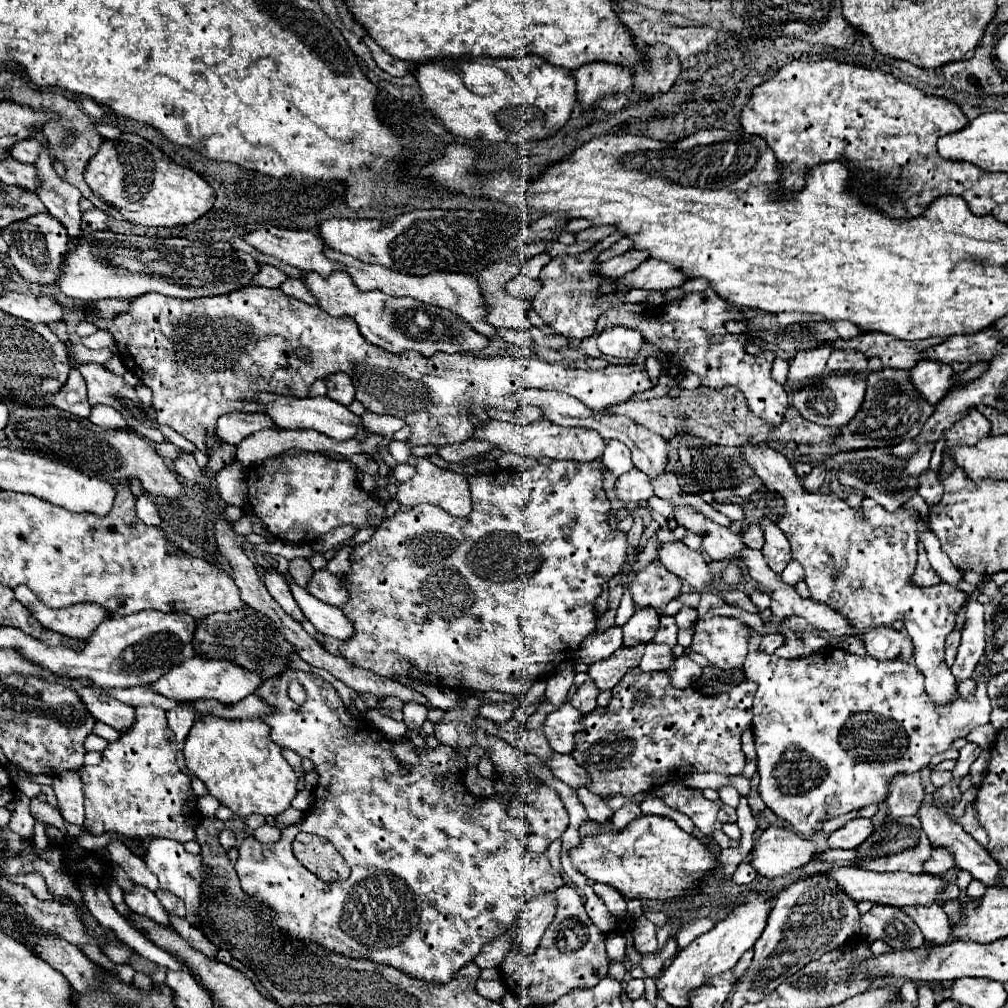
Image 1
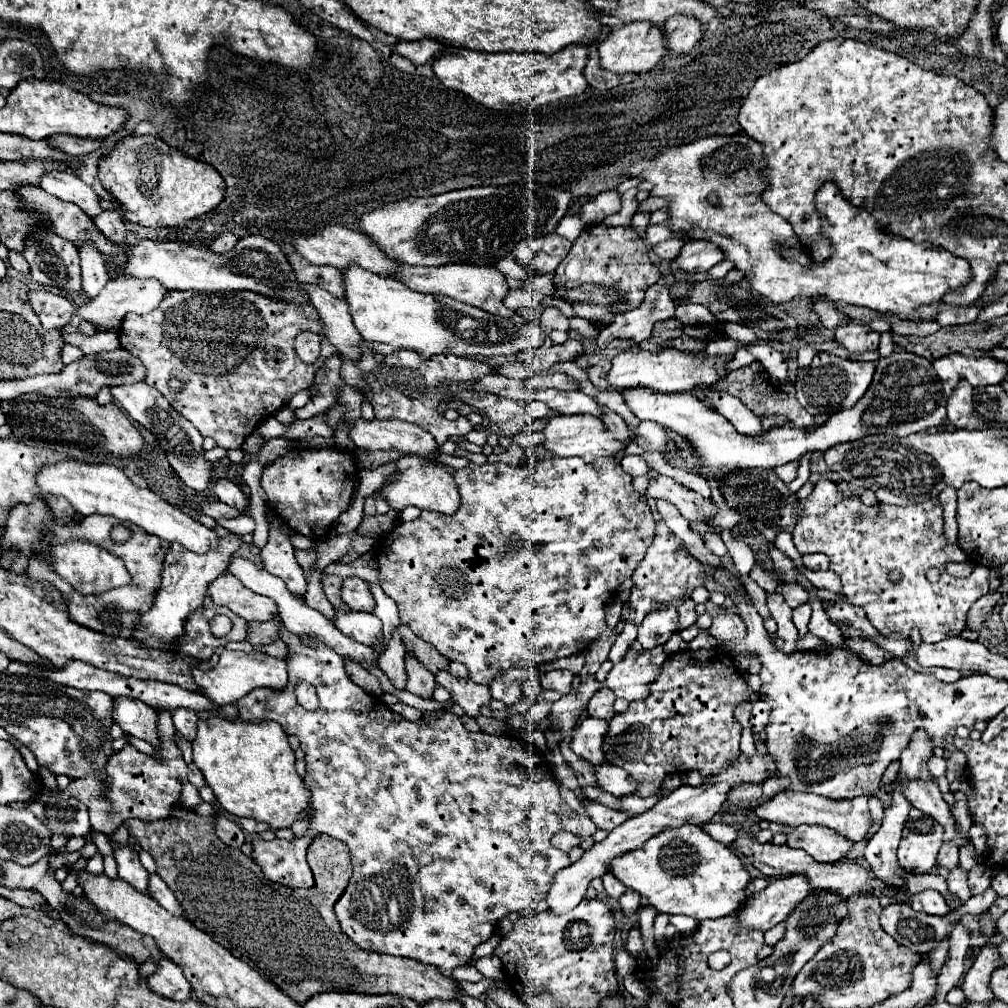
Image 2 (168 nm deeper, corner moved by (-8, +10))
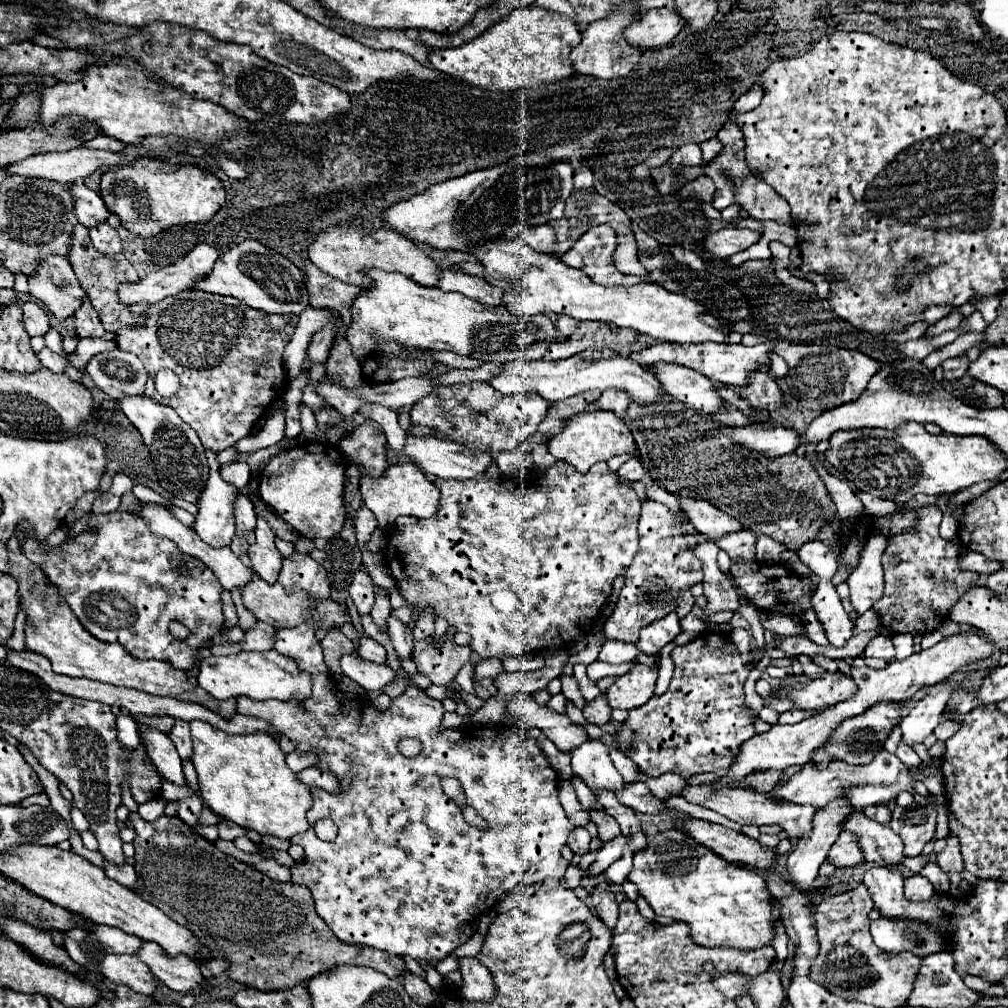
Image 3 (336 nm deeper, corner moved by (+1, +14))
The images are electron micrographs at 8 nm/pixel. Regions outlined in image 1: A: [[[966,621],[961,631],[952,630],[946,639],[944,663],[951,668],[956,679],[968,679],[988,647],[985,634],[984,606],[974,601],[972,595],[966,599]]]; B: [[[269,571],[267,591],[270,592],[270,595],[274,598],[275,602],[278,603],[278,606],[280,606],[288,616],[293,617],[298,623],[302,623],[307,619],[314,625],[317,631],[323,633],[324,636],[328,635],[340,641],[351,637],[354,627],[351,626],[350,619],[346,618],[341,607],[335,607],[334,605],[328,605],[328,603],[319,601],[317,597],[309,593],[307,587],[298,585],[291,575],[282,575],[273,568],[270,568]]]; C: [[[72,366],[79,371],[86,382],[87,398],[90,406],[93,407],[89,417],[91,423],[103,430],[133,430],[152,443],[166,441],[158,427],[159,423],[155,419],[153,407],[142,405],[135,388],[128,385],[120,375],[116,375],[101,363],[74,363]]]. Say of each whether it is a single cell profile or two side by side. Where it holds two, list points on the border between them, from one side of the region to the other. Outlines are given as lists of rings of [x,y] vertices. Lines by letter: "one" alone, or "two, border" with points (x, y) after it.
A: two, border (961, 631), (956, 655), (950, 665), (951, 667)
B: two, border (284, 575), (283, 577), (288, 584), (291, 595), (306, 618)
C: two, border (93, 407), (96, 405), (111, 406), (121, 415), (131, 429)

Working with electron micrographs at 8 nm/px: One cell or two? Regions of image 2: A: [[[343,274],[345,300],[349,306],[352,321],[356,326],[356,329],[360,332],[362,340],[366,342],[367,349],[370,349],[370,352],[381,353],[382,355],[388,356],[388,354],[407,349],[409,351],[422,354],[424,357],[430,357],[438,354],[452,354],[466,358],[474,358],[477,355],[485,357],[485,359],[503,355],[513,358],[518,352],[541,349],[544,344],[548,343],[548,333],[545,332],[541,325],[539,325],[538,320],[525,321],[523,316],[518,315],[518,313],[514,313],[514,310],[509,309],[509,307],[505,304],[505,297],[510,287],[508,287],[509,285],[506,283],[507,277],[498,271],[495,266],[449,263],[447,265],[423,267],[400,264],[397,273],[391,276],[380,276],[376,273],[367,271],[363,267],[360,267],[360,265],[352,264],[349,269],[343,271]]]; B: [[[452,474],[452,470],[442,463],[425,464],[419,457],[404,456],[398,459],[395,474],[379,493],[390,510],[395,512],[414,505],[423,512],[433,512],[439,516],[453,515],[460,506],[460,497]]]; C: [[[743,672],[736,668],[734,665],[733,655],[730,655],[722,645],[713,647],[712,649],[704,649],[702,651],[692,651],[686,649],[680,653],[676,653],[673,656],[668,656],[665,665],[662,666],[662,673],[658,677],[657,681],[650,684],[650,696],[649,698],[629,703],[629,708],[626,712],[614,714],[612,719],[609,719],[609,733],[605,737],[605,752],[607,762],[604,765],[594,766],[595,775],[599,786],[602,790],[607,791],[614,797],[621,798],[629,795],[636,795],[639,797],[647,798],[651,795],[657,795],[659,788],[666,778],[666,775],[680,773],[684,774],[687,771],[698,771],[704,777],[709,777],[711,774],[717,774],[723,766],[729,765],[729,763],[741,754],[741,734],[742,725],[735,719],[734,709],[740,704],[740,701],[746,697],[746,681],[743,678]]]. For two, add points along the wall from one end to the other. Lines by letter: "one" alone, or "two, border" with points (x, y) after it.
A: two, border (392, 276), (411, 288), (443, 293), (491, 314), (510, 317), (518, 324), (525, 321)
B: one
C: two, border (607, 762), (621, 766), (632, 777), (637, 783), (633, 793)

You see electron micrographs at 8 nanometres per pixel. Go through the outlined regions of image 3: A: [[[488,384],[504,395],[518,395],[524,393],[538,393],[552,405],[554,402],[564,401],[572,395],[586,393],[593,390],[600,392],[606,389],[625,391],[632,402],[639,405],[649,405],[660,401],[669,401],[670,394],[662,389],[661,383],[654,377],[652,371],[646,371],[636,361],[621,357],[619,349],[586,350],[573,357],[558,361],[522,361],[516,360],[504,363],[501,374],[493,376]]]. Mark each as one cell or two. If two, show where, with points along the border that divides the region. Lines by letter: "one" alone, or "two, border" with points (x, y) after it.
A: one

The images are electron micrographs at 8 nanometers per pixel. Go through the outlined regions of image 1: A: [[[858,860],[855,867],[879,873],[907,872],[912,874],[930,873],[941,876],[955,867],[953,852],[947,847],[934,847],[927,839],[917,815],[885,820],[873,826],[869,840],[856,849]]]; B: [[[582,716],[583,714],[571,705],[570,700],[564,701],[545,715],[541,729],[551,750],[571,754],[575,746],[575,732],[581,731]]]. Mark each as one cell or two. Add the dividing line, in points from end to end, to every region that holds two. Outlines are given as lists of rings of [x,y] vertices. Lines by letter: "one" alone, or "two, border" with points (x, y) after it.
A: two, border (933, 846), (930, 849), (929, 856), (922, 864), (923, 871)
B: one

